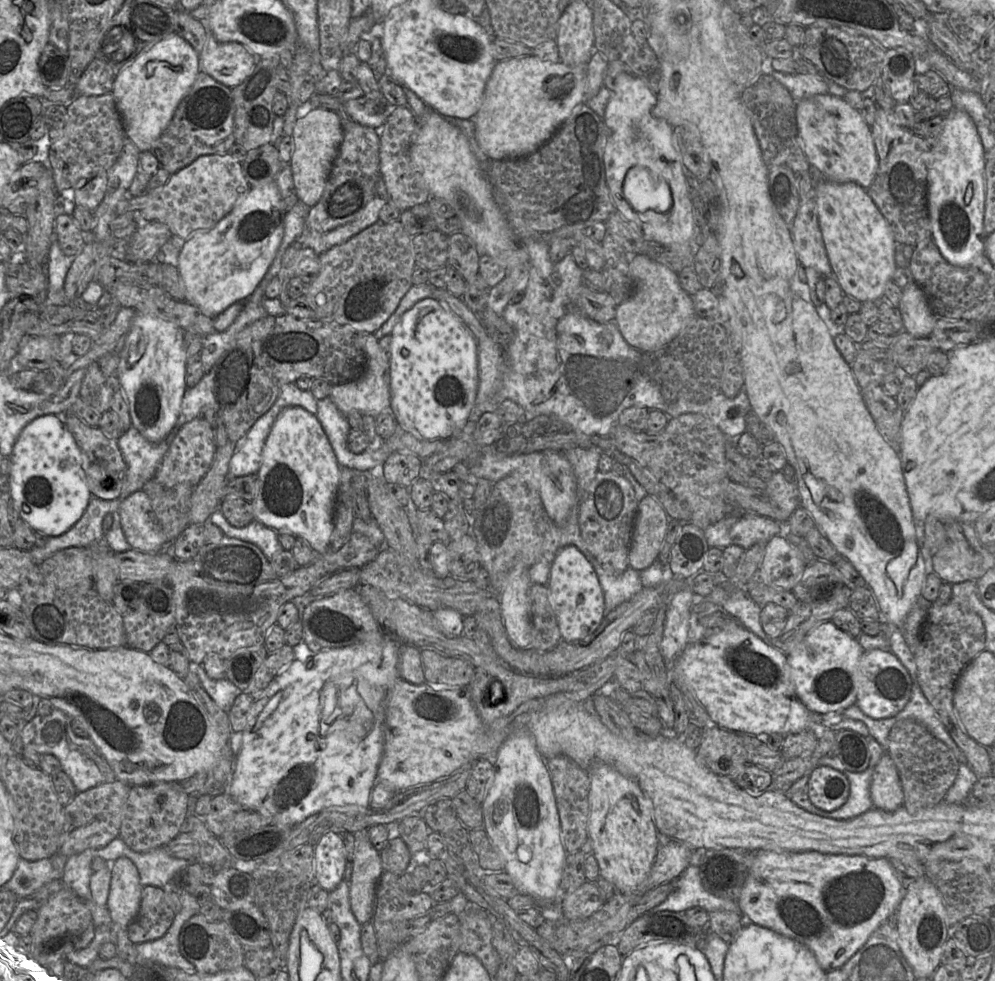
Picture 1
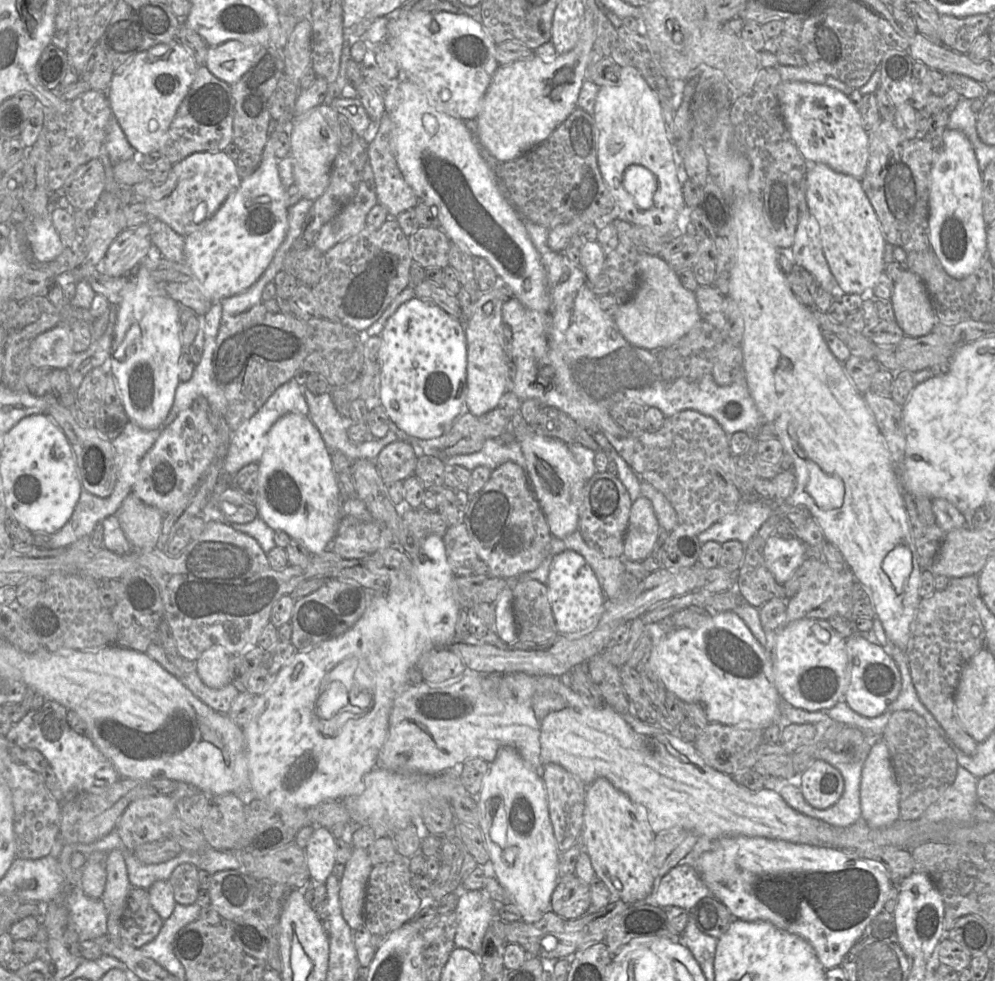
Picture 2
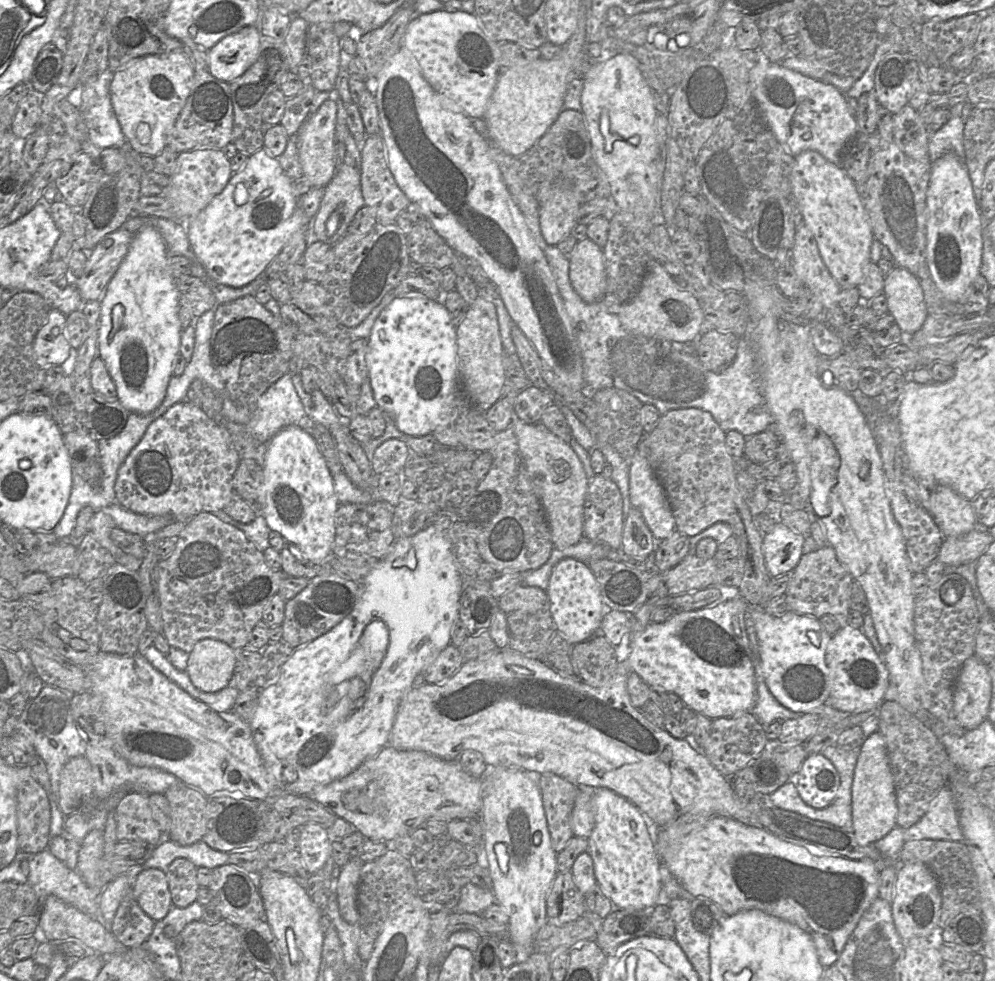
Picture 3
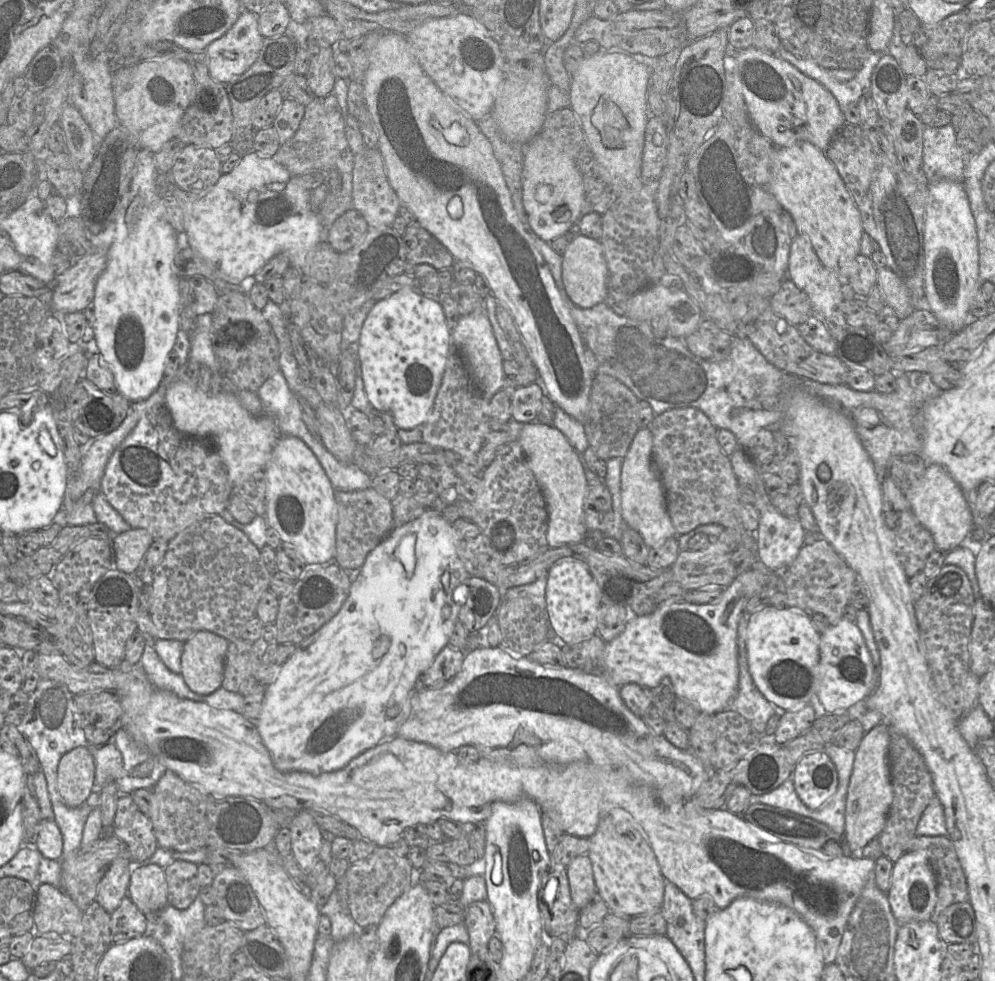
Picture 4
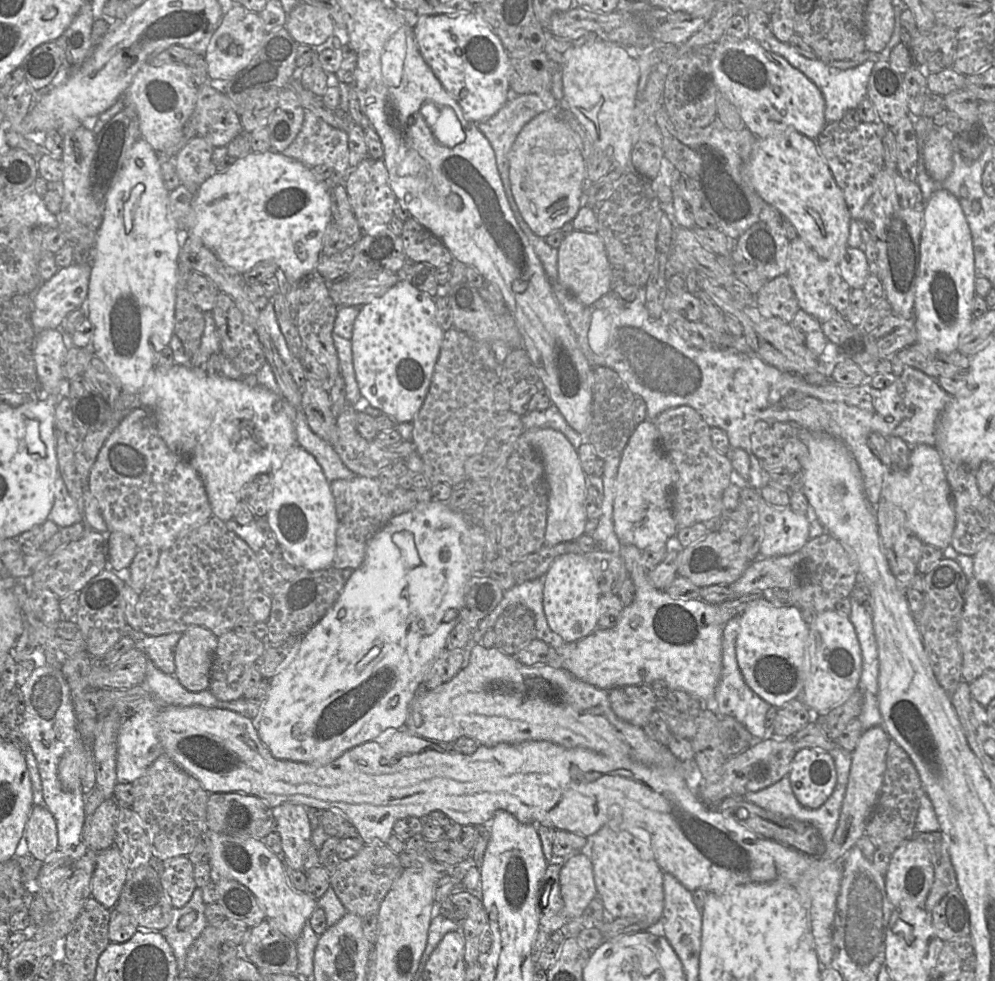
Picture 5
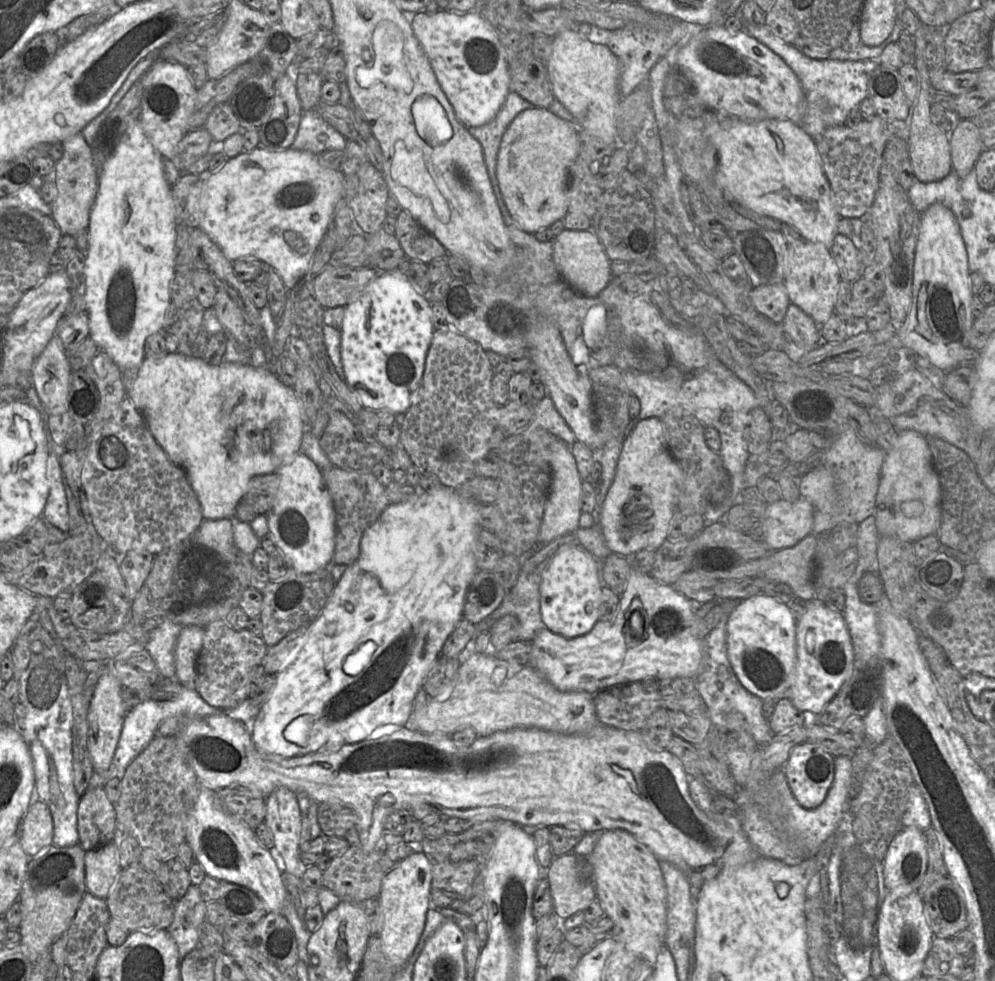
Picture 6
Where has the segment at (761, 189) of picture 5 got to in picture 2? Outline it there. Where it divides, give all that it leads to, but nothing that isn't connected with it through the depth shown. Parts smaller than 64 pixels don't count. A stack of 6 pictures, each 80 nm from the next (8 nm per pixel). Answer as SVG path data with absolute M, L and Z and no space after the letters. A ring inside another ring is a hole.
M812 163L804 177L807 211L819 226L822 251L839 293L869 296L884 272L886 241L861 181L822 163Z

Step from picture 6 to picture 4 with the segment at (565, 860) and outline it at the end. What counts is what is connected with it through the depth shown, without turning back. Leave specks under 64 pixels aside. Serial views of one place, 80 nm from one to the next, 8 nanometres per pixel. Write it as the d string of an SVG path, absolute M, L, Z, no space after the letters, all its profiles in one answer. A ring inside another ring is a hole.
M588 854L575 857L566 867L571 898L577 909L583 909L596 892L592 862Z

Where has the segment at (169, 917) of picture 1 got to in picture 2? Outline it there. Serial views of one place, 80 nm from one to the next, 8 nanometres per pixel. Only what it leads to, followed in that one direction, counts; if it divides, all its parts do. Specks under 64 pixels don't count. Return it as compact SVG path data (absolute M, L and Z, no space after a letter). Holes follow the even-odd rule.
M132 887L126 908L119 920L121 939L140 949L156 938L163 923L164 920L150 902L148 889Z

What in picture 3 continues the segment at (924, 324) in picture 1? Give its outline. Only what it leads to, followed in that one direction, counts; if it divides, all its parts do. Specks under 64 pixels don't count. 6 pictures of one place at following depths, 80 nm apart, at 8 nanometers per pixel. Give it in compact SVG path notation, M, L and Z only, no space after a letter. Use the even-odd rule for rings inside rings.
M895 267L884 281L889 313L905 335L912 335L929 315L919 279L907 269Z

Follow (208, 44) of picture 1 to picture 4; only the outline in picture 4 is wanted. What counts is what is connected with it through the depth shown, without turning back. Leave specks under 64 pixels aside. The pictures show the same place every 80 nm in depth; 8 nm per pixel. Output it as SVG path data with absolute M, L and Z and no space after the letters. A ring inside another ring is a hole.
M243 10L234 25L206 48L209 76L216 82L226 84L243 74L256 61L263 39L259 31L258 15Z

